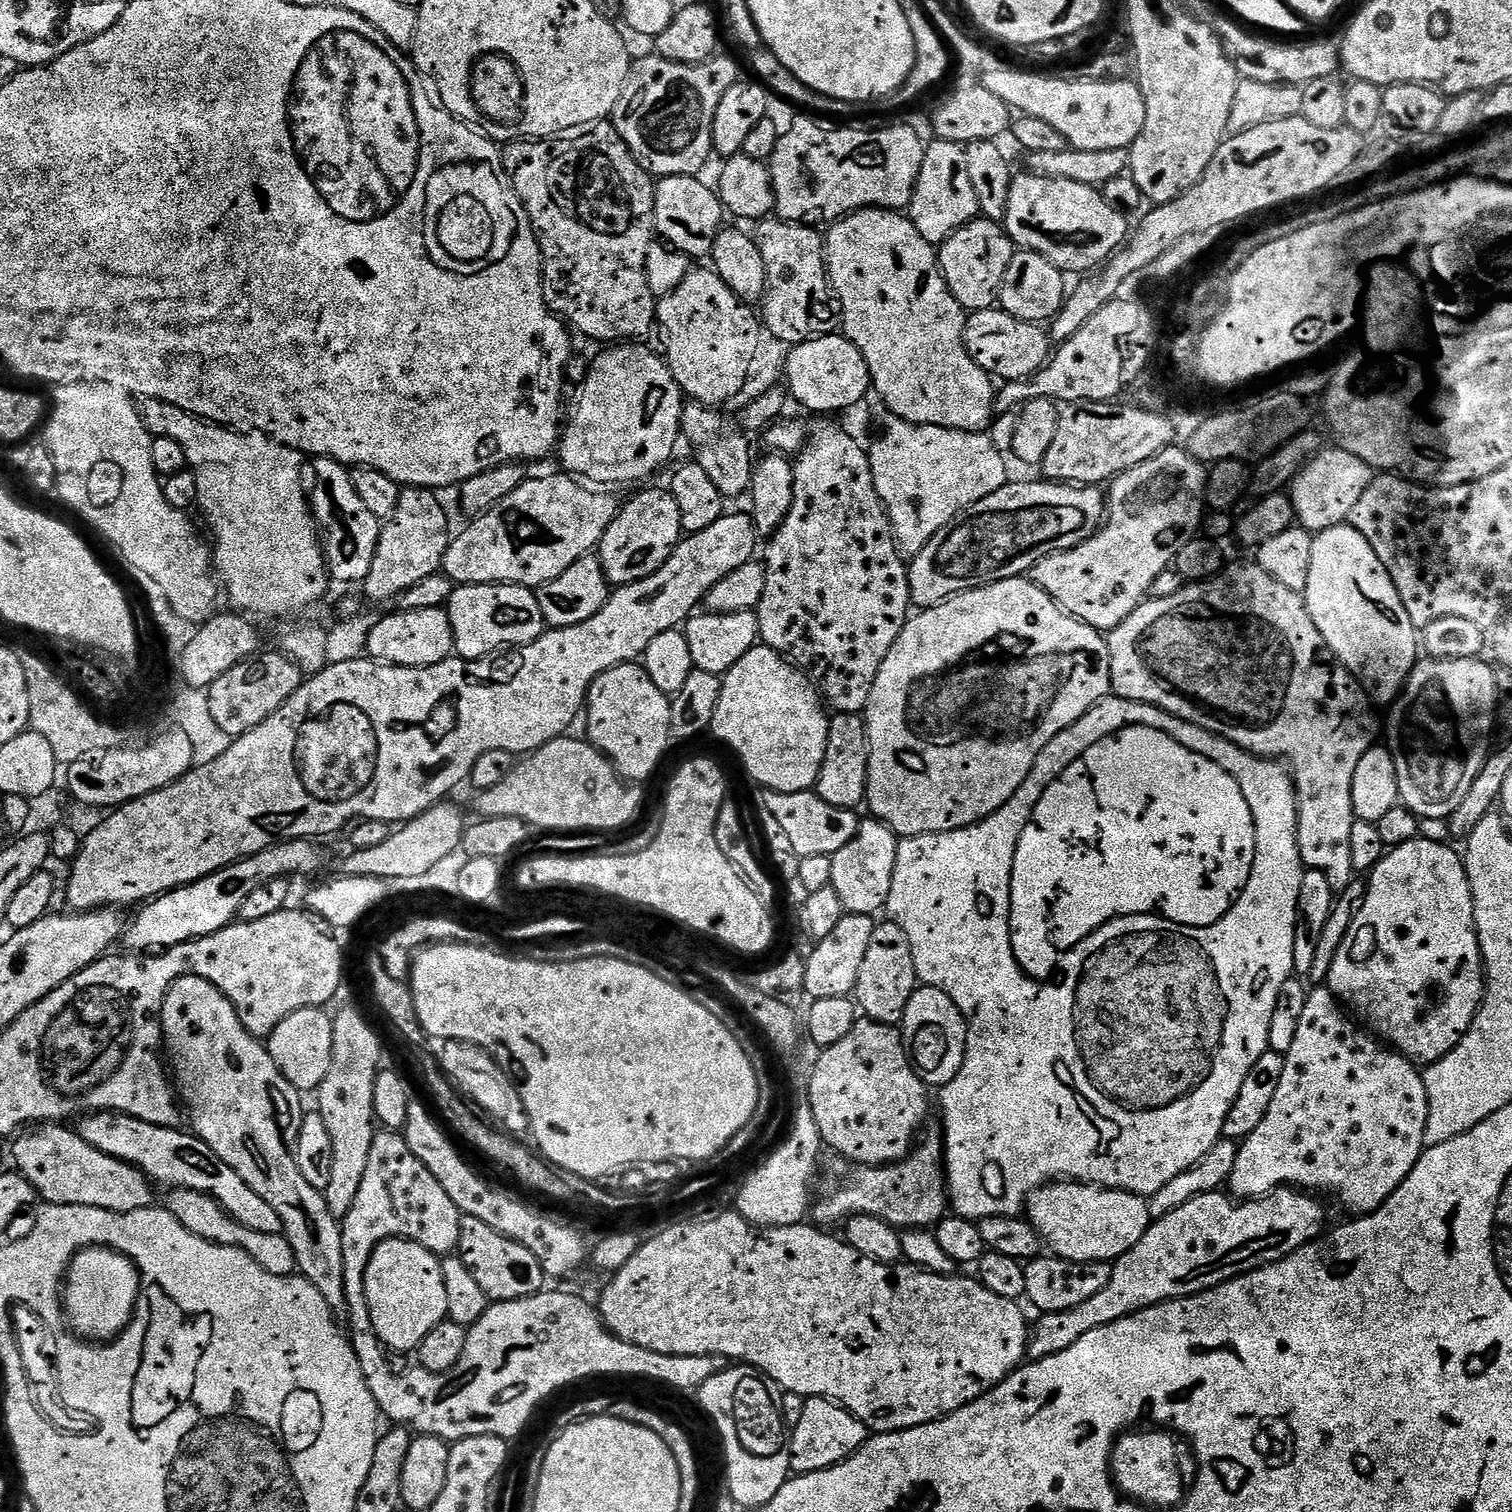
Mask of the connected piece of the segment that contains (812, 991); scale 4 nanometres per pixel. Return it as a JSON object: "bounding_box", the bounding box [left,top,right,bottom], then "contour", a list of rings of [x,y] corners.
{"bounding_box":[804,914,877,1000],"contour":[[[847,914],[838,922],[838,927],[834,929],[827,938],[815,941],[812,953],[807,953],[804,965],[806,966],[806,986],[804,987],[805,997],[812,1000],[822,998],[842,998],[851,997],[856,991],[858,982],[858,969],[862,966],[866,958],[866,949],[870,947],[870,937],[873,936],[877,921],[871,916],[849,916]]]}

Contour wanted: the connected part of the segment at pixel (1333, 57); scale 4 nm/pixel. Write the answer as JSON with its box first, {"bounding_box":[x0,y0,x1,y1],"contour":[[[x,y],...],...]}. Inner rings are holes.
{"bounding_box":[1226,30,1341,86],"contour":[[[1228,30],[1226,36],[1228,39],[1226,54],[1231,58],[1237,73],[1246,80],[1262,82],[1263,84],[1299,86],[1314,78],[1336,76],[1341,67],[1340,53],[1333,41],[1331,44],[1328,40],[1304,38],[1299,42],[1281,42],[1274,38],[1268,44],[1257,41],[1249,43],[1248,40],[1240,38],[1237,31],[1233,30]]]}

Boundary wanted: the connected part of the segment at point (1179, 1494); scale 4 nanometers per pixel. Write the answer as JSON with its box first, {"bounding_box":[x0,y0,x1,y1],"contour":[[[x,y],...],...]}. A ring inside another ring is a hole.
{"bounding_box":[1110,1430,1186,1509],"contour":[[[1140,1430],[1129,1431],[1117,1439],[1110,1461],[1112,1479],[1127,1499],[1141,1506],[1149,1504],[1152,1508],[1175,1509],[1183,1504],[1186,1495],[1184,1472],[1180,1469],[1180,1448],[1176,1445],[1177,1437],[1168,1430],[1136,1431]]]}

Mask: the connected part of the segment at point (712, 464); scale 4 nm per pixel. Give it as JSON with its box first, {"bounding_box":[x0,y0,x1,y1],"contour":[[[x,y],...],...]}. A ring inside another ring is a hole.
{"bounding_box":[680,402,754,498],"contour":[[[688,402],[680,410],[680,431],[683,439],[689,440],[696,447],[695,463],[706,470],[706,475],[714,481],[725,498],[740,496],[752,487],[752,470],[754,467],[754,455],[752,448],[748,445],[749,437],[743,431],[735,432],[730,425],[724,421],[723,411],[707,404]]]}

